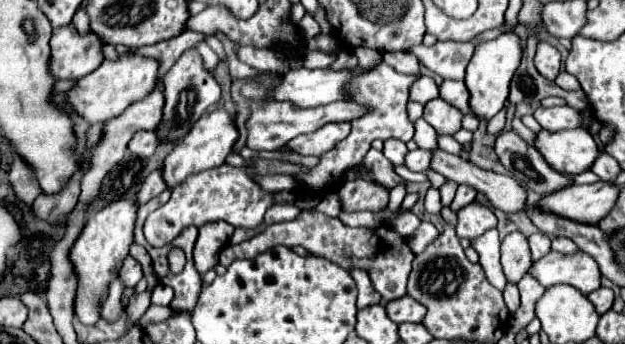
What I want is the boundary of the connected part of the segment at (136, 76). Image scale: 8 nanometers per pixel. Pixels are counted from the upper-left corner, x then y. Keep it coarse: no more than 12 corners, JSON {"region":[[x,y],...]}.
{"region":[[128,50],[66,92],[88,124],[156,88],[158,62]]}

